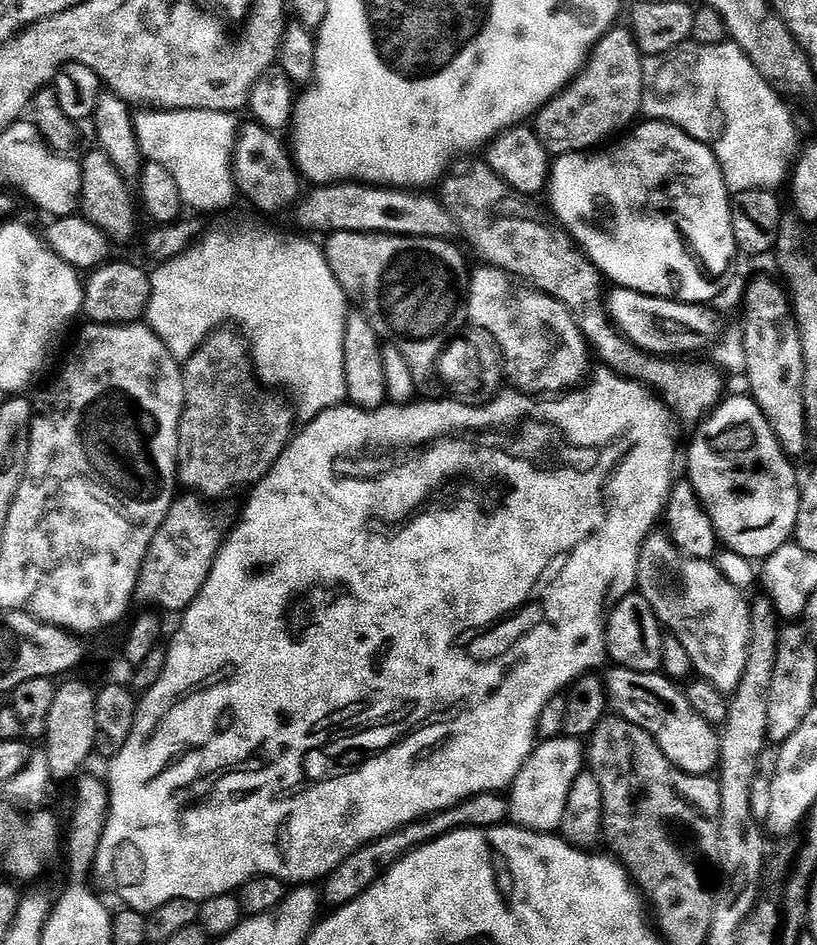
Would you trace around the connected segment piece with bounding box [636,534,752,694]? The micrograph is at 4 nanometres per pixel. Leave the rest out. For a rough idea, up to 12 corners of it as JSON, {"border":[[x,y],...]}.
{"border":[[649,536],[636,588],[693,669],[736,692],[750,600],[712,560]]}

